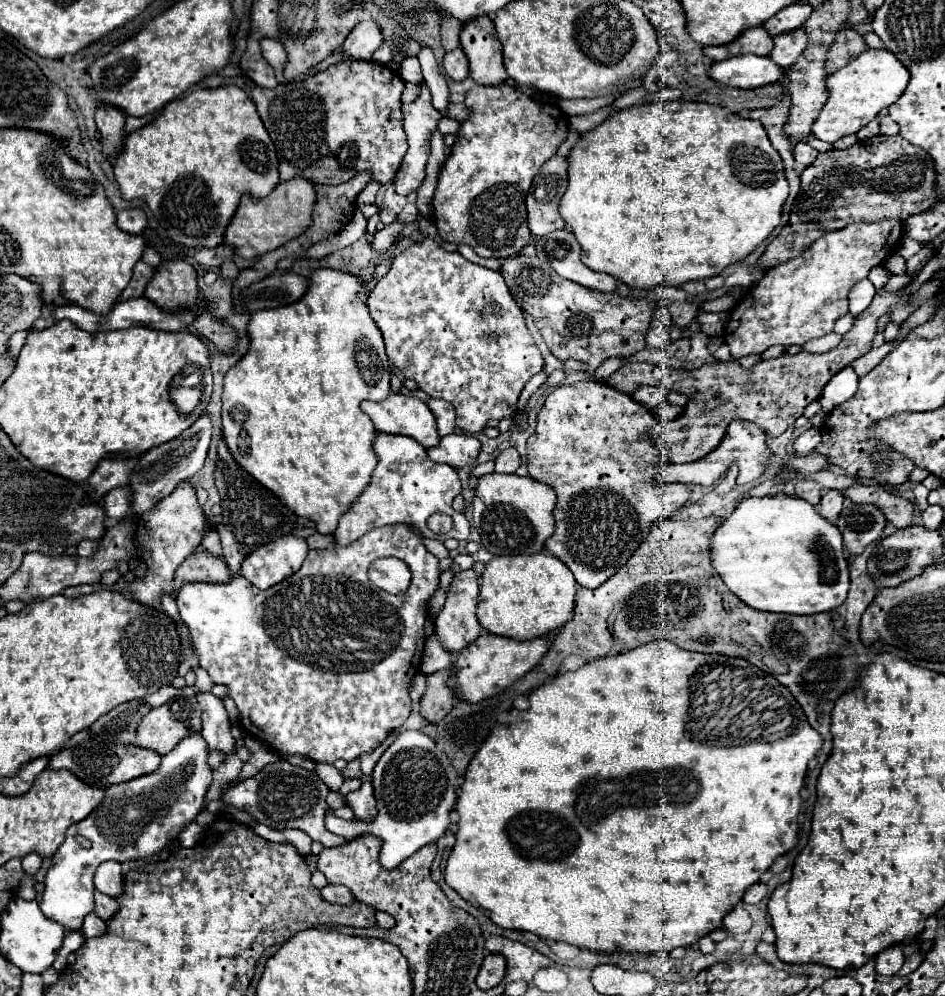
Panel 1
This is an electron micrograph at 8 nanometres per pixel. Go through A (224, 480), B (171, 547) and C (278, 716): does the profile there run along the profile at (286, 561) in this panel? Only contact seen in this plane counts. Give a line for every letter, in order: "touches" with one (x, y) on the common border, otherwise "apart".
A: touches (260, 547)
B: apart
C: touches (277, 582)

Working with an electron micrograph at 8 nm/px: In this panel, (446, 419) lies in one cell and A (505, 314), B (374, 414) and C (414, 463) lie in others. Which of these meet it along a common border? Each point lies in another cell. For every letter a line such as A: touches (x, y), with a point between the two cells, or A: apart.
A: touches (448, 402)
B: touches (434, 419)
C: apart

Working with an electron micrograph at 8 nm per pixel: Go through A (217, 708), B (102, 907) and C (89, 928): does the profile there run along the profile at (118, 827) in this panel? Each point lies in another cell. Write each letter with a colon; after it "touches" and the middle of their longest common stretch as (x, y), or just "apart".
A: touches (204, 741)
B: touches (93, 901)
C: touches (84, 918)

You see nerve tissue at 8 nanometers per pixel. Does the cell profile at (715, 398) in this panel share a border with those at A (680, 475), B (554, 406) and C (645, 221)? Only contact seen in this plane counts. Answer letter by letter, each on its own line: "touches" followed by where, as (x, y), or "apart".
A: touches (720, 441)
B: touches (654, 442)
C: apart

